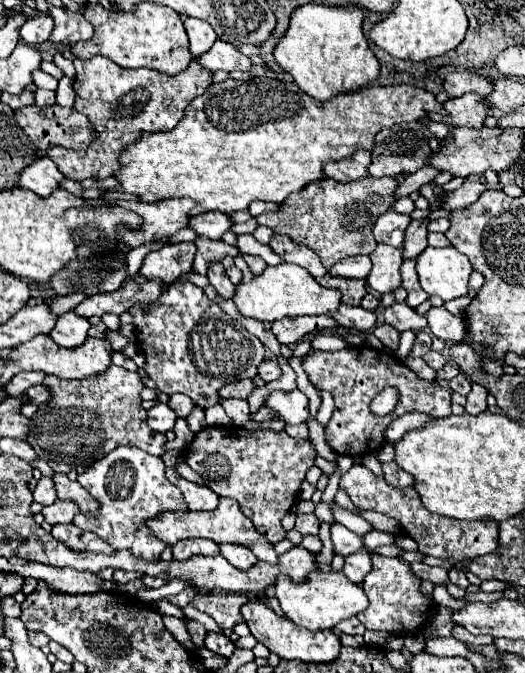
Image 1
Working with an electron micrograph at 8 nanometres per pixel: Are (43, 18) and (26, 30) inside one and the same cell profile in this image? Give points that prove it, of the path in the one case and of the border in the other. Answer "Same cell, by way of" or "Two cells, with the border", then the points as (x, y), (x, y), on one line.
Same cell, by way of (34, 25)

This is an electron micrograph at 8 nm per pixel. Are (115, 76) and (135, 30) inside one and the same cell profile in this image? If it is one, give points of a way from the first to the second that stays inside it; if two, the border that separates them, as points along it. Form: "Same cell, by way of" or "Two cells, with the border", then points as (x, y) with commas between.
Two cells, with the border (75, 58), (88, 59), (102, 55), (109, 57), (111, 61), (127, 69), (154, 69), (167, 75), (178, 75), (186, 71), (194, 58)

